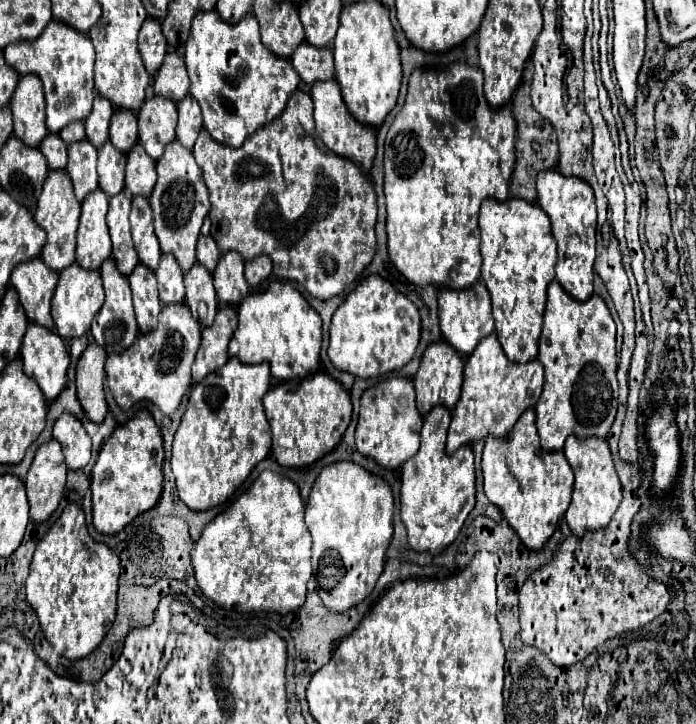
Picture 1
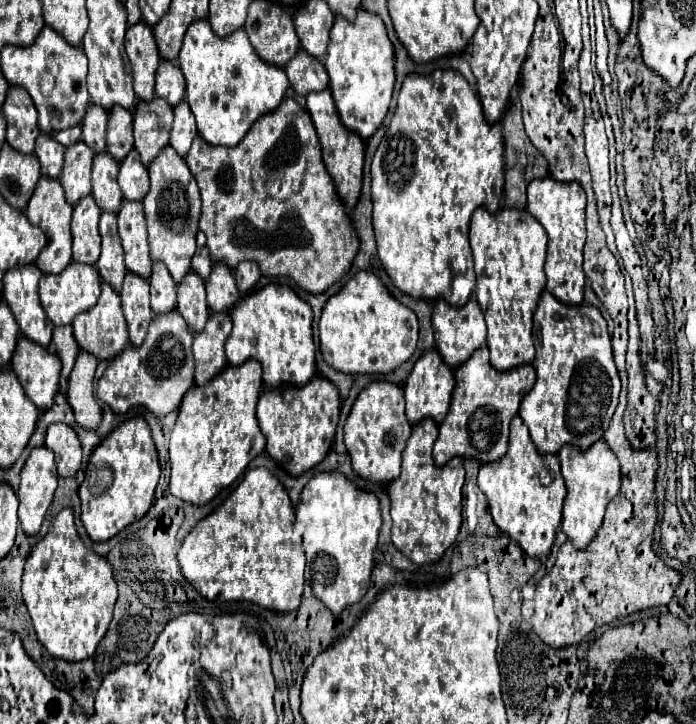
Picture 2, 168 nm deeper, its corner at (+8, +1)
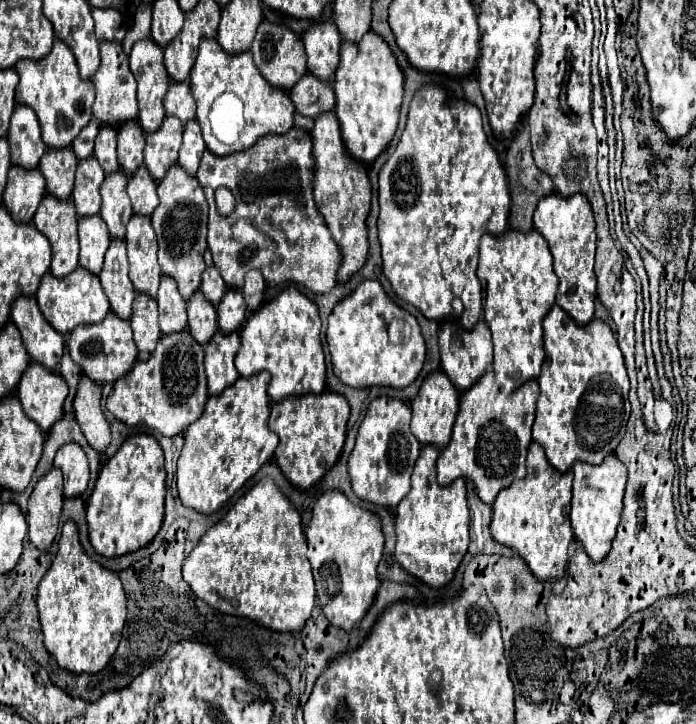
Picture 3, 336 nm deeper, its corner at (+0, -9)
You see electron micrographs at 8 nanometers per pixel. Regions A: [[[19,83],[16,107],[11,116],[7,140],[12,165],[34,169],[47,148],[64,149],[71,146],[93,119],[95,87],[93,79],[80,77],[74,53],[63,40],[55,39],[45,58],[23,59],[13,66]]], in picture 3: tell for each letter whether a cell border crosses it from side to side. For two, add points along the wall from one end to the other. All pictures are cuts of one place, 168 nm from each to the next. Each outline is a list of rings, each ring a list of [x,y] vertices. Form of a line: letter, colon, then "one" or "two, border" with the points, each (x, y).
A: two, border (17, 104), (26, 105), (35, 114), (41, 137), (48, 147)

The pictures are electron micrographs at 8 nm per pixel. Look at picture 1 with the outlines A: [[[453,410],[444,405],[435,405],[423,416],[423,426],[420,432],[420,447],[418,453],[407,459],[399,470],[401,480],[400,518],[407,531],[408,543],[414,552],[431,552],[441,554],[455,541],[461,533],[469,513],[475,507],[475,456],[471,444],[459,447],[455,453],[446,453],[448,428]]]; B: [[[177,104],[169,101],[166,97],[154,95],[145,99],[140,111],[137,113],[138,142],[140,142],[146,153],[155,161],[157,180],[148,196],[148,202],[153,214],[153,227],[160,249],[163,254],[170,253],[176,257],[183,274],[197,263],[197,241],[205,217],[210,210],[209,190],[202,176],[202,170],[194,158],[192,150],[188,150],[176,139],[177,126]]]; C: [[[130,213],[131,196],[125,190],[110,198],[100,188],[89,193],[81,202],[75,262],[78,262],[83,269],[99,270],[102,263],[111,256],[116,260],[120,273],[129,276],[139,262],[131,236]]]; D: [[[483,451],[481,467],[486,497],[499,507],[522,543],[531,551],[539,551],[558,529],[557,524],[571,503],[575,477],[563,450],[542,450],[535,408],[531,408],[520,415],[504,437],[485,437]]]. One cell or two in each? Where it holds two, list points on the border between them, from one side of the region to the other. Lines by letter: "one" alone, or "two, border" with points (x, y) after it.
A: one
B: two, border (175, 138), (164, 148), (163, 153), (155, 162)
C: two, border (109, 198), (105, 221), (112, 246), (111, 256)
D: one

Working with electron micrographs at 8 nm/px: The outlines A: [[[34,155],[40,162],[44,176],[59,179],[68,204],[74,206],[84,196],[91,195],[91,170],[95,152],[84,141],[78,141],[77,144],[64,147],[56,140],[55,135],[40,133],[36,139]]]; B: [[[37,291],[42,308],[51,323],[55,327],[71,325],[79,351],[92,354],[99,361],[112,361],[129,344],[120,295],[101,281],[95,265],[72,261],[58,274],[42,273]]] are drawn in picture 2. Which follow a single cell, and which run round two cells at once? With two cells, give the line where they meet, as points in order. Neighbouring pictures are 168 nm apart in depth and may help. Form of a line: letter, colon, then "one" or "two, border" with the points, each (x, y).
A: two, border (65, 147), (63, 163), (59, 178)
B: two, border (101, 281), (100, 293), (96, 303), (80, 311), (74, 317), (71, 324)

